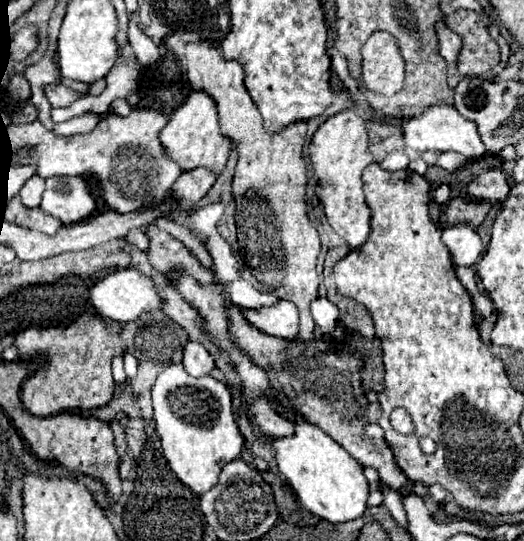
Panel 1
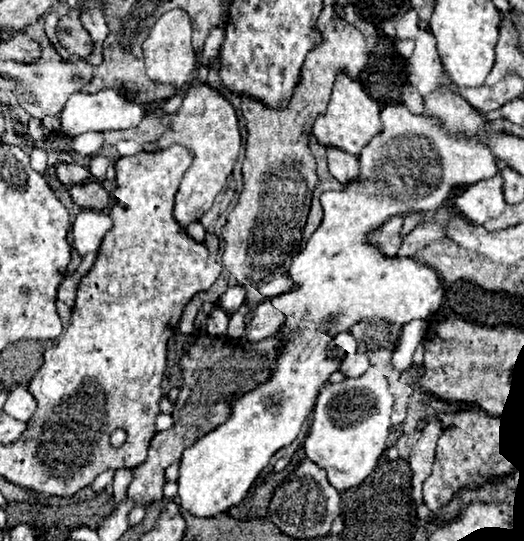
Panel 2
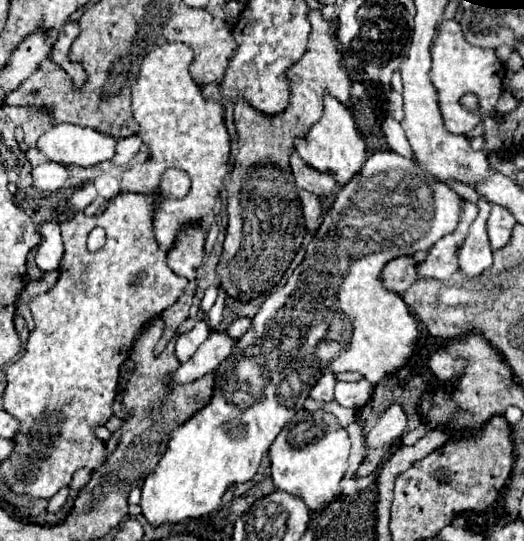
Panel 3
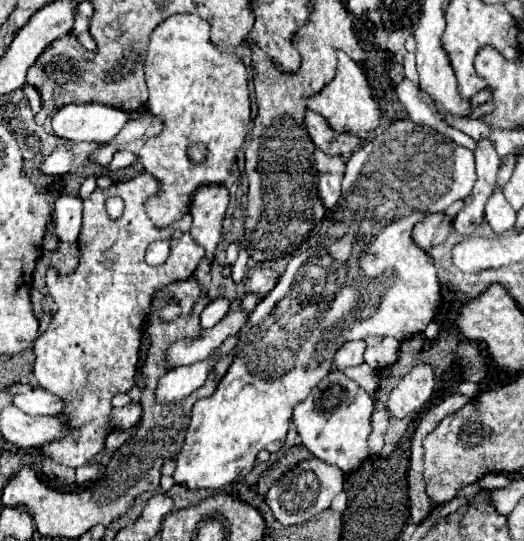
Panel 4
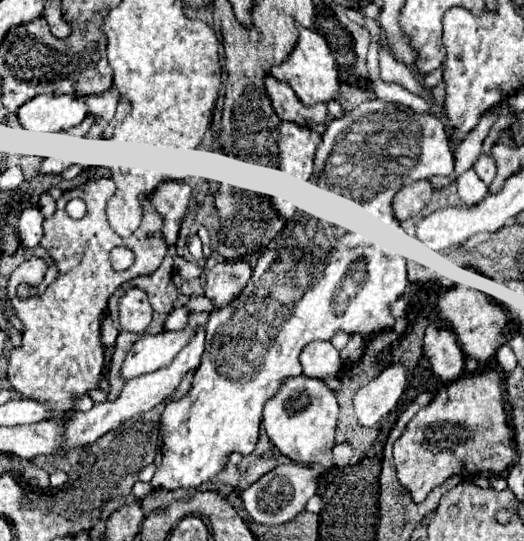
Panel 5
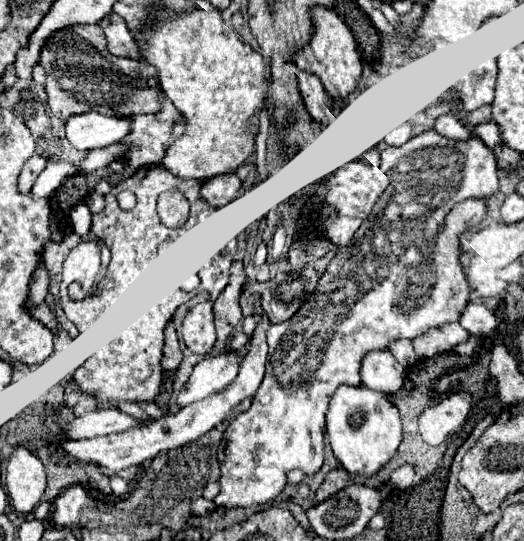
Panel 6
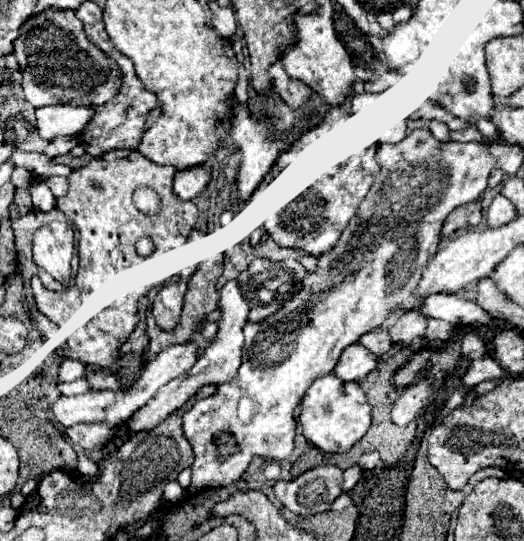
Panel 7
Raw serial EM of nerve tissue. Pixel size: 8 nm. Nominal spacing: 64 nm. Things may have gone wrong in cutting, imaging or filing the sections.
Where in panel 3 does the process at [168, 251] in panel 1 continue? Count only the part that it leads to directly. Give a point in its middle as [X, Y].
[399, 276]

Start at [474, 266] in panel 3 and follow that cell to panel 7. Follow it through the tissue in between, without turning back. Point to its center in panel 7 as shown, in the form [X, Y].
[502, 211]

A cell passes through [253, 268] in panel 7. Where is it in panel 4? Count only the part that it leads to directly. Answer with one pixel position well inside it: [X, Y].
[260, 281]

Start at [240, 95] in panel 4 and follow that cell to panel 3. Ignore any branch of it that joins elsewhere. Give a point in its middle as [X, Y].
[185, 130]

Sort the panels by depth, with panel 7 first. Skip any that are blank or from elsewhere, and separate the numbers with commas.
7, 6, 5, 4, 3, 2, 1

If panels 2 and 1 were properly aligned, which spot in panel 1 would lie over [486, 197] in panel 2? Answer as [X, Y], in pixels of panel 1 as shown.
[57, 197]

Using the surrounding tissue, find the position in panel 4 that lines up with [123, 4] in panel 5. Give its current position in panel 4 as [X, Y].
[157, 24]

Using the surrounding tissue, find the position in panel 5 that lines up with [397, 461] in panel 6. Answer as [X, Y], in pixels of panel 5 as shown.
[331, 443]

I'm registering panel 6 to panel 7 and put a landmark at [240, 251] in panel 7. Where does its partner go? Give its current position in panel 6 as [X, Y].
[265, 261]

